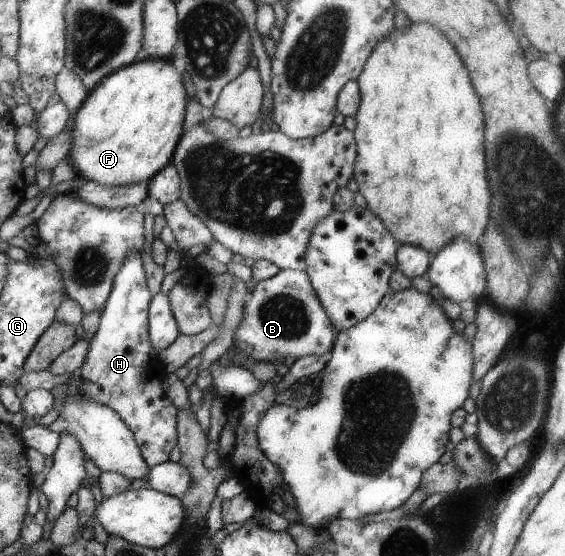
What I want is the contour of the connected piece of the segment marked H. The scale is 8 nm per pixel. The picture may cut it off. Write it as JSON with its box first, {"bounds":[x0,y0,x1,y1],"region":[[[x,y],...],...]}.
{"bounds":[46,251,177,468],"region":[[[137,251],[127,253],[113,278],[93,337],[88,342],[76,340],[46,368],[52,375],[79,371],[81,384],[73,388],[74,392],[121,415],[149,468],[167,461],[169,452],[177,445],[177,410],[163,391],[166,372],[159,361],[158,352],[149,343],[147,322],[150,299],[141,255]]]}

